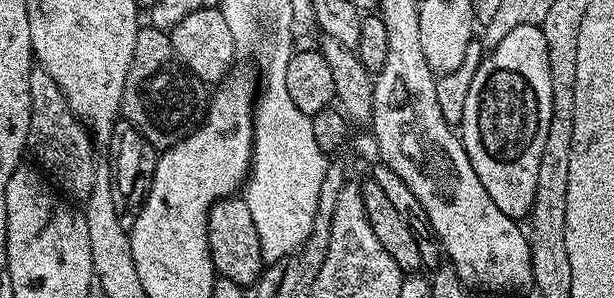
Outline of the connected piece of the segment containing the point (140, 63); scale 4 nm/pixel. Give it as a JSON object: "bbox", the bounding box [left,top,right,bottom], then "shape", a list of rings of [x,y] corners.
{"bbox":[121,25,210,149],"shape":[[[152,25],[142,26],[135,37],[135,53],[127,69],[127,81],[123,85],[121,115],[124,122],[135,125],[135,129],[139,129],[139,133],[143,133],[143,137],[147,137],[147,141],[151,141],[153,147],[158,149],[173,147],[194,127],[201,126],[210,98],[206,84],[182,65],[181,58],[177,56],[169,40],[169,31],[161,31]]]}

